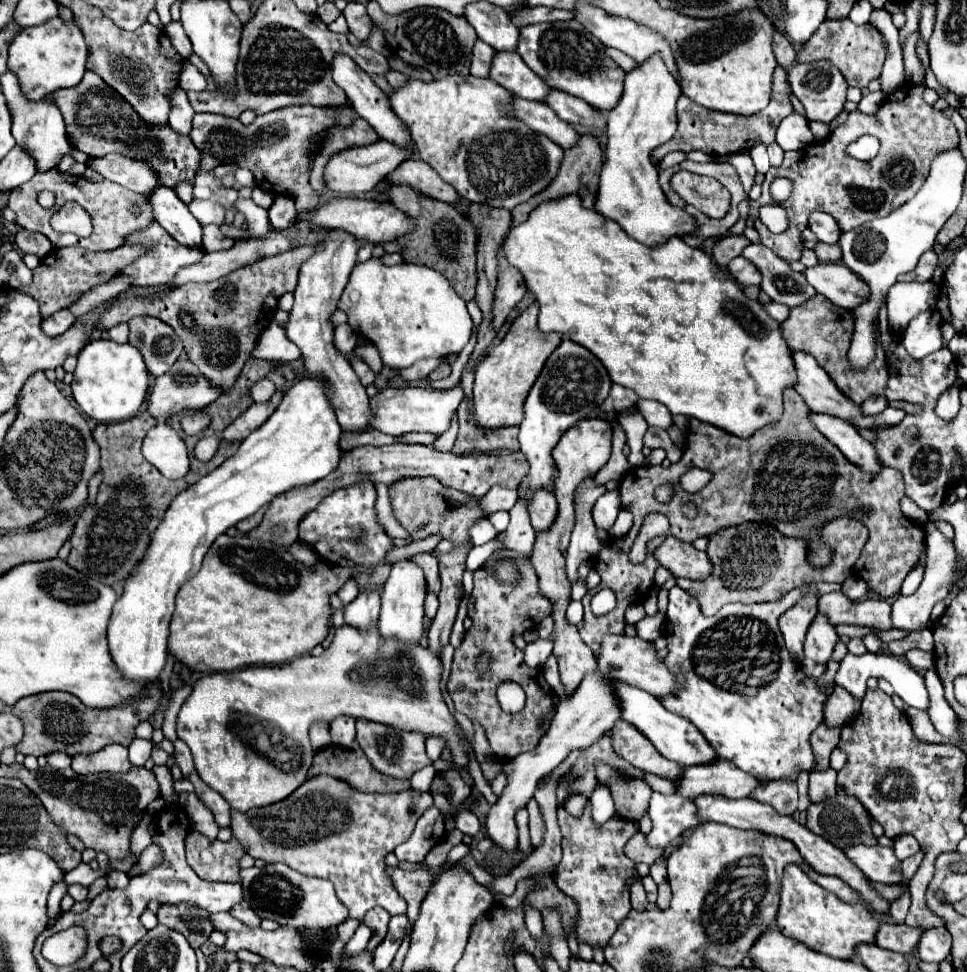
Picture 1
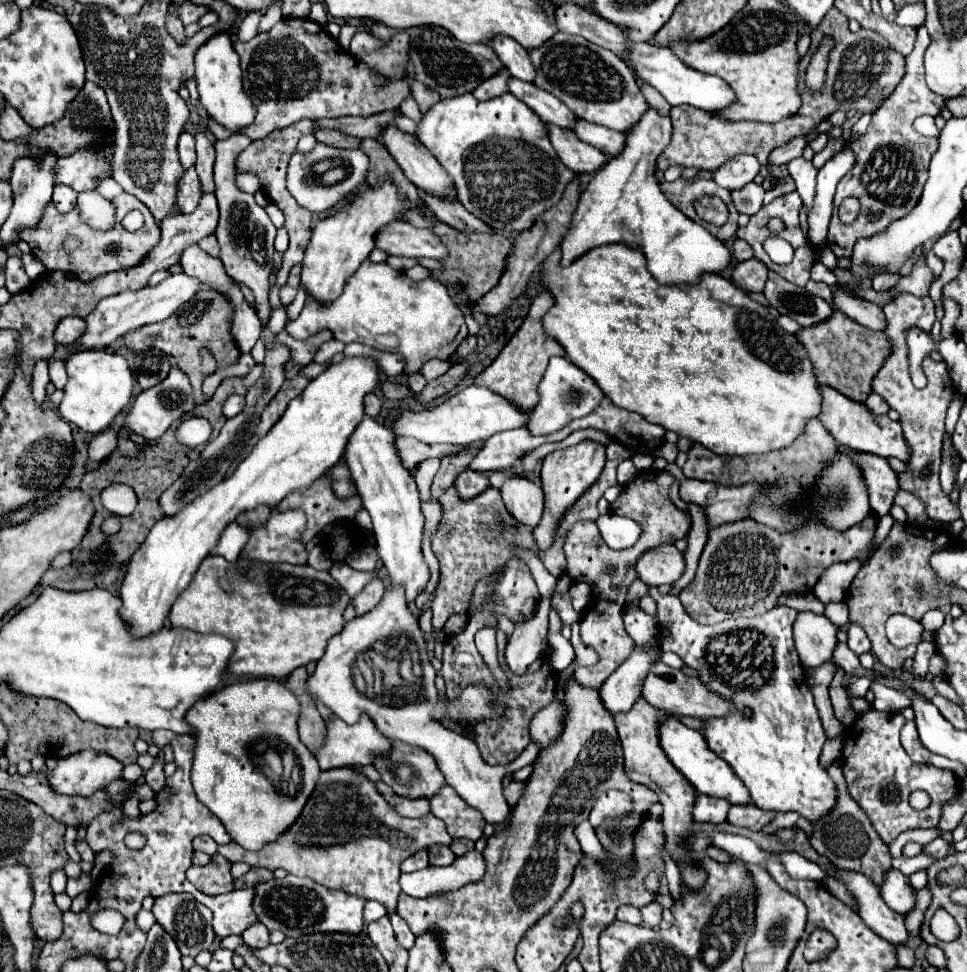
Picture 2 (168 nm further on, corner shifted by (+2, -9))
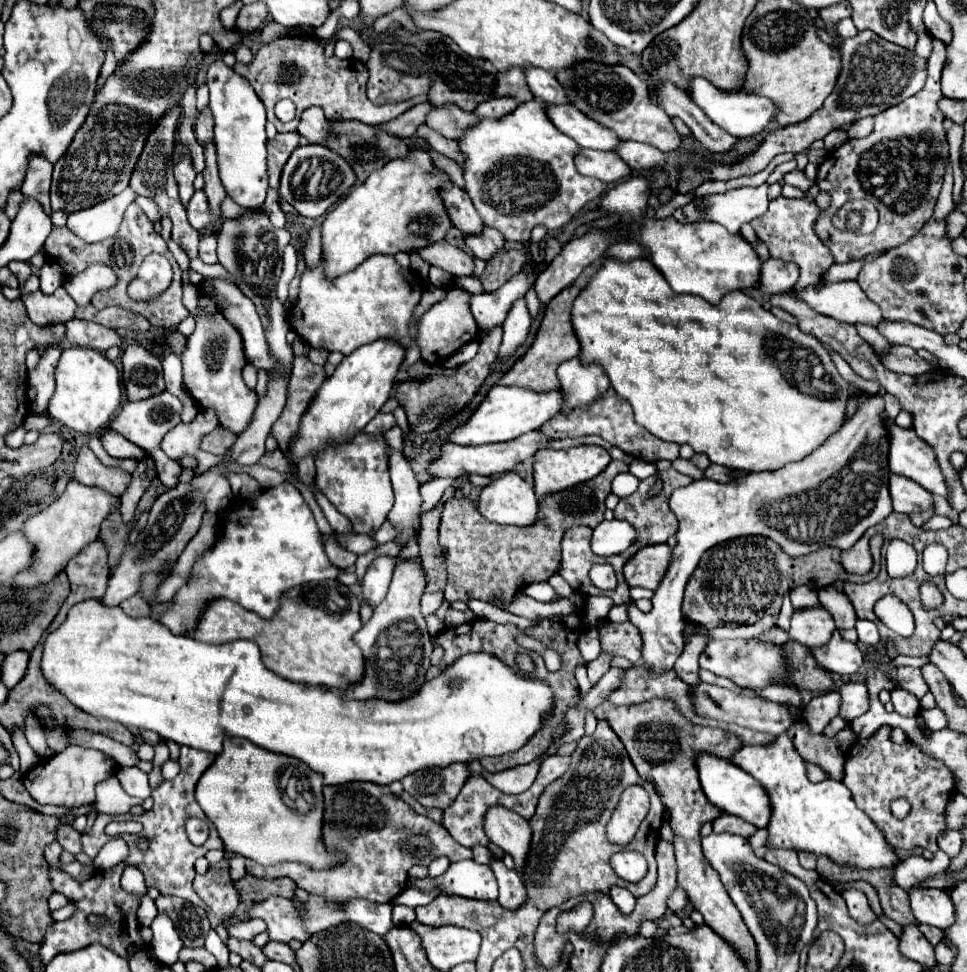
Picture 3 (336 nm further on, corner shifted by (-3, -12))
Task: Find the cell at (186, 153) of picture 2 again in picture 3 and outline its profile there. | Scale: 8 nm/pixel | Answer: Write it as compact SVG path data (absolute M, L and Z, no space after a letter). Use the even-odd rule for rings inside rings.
M184 156L176 166L176 182L178 182L178 188L180 188L180 198L182 202L186 204L186 200L192 196L194 192L194 178L196 178L196 170L194 170L194 164L192 164L192 158L190 156Z

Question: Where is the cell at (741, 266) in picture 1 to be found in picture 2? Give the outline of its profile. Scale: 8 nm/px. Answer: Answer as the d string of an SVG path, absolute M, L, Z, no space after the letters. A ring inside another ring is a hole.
M757 259L737 263L737 267L733 271L733 281L749 293L763 291L765 281L767 281L767 267L763 261L757 261Z

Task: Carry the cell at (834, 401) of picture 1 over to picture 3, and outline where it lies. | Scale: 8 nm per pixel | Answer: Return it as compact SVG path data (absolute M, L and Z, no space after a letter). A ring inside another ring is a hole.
M884 418L884 428L890 440L890 470L918 482L928 492L946 496L944 476L938 468L938 462L934 460L932 448L920 440L912 428L900 428L890 418Z

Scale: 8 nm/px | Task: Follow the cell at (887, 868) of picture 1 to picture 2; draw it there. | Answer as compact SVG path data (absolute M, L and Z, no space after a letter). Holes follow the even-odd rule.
M897 869L887 871L885 881L883 881L883 885L879 887L879 891L881 891L881 897L885 899L885 903L887 903L893 911L897 911L897 913L901 913L901 915L907 915L907 913L911 913L911 911L915 909L917 893L915 893L915 889L911 887L909 877L903 875L901 871L897 871Z

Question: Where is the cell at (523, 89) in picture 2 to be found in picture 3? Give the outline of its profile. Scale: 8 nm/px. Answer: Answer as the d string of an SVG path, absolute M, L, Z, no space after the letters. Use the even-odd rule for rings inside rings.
M544 104L548 118L554 122L558 130L574 138L582 148L592 150L614 150L618 144L618 136L602 124L584 116L572 104Z

